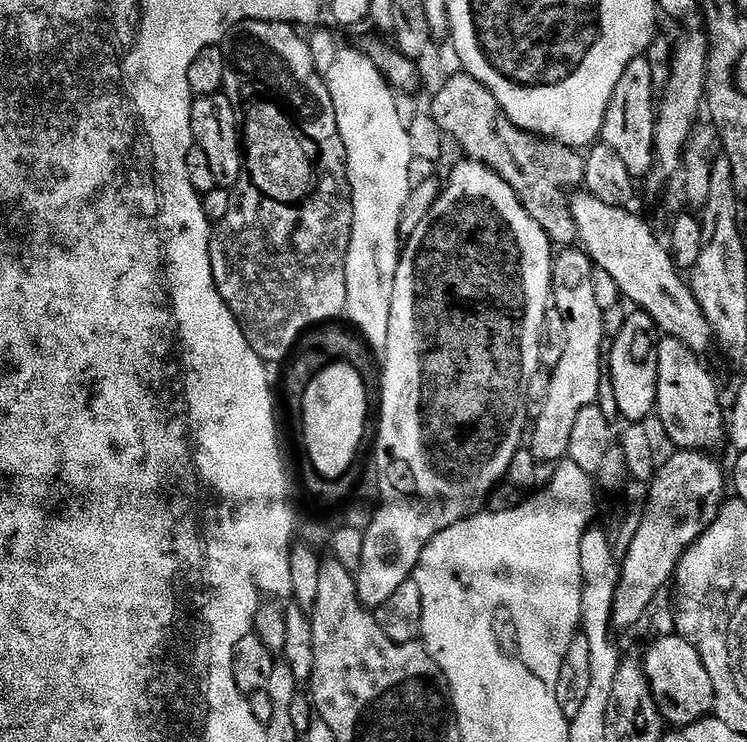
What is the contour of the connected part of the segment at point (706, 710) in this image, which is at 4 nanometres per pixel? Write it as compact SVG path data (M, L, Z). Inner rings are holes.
M679 634L671 635L658 637L649 646L648 653L643 653L642 663L644 672L648 676L648 685L652 687L652 697L656 700L661 717L667 723L669 720L672 726L683 726L711 717L716 707L716 695L714 694L714 682L710 678L696 647Z

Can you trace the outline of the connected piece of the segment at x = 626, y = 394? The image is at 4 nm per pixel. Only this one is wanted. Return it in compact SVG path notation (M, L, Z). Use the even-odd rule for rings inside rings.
M639 310L633 311L611 344L606 356L606 372L613 384L620 415L628 422L644 422L648 415L651 417L656 411L658 329L654 318Z

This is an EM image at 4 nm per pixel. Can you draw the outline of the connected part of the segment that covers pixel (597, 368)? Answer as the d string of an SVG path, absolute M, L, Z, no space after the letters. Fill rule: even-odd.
M568 246L555 253L552 262L552 300L555 311L564 319L566 346L562 350L562 358L551 369L552 381L548 384L548 393L543 393L542 396L544 402L542 414L534 417L534 427L530 432L531 452L541 465L548 463L551 465L567 457L570 433L574 431L574 421L577 420L578 413L586 410L586 406L597 403L599 398L602 357L606 352L604 344L606 331L604 311L594 298L593 271L592 260L587 252L579 247Z

